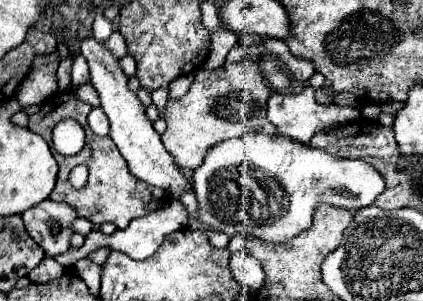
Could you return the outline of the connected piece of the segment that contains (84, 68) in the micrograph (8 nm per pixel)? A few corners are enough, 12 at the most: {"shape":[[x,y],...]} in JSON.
{"shape":[[76,56],[72,66],[72,84],[88,80],[88,62]]}

